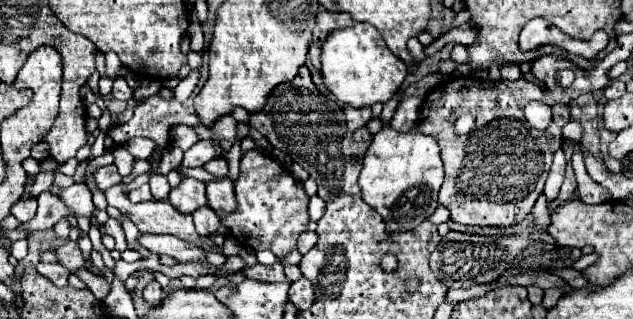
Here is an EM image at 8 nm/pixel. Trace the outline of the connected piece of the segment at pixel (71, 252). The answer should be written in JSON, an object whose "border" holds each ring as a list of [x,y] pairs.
{"border":[[[68,241],[60,247],[54,247],[54,253],[56,253],[60,265],[64,265],[70,273],[76,273],[80,267],[86,265],[86,261],[82,257],[82,251],[78,249],[76,241]]]}

